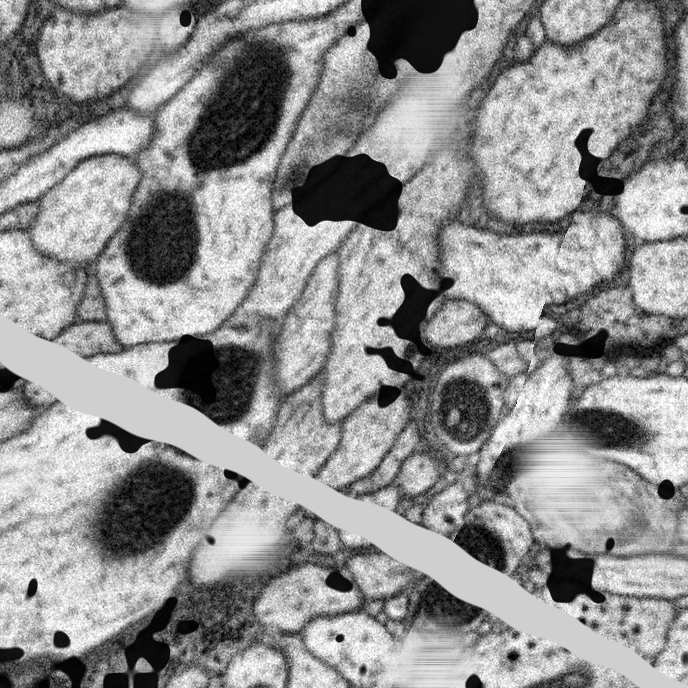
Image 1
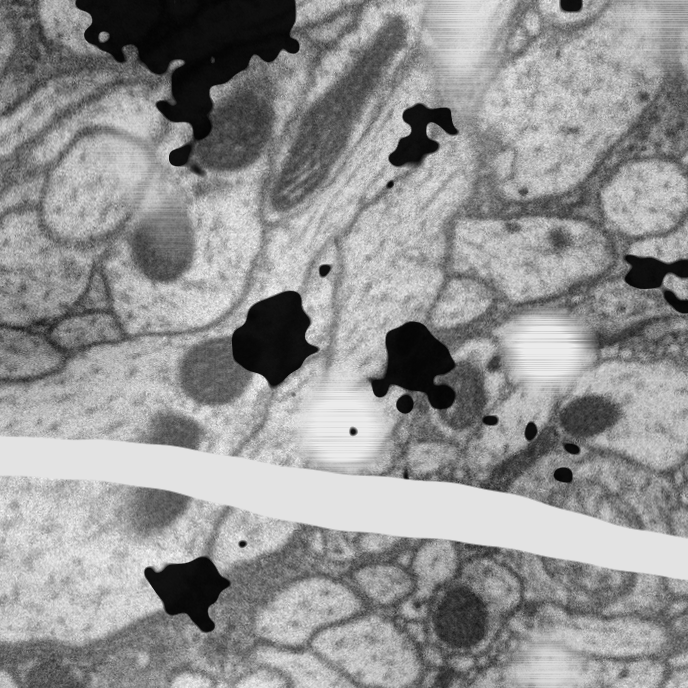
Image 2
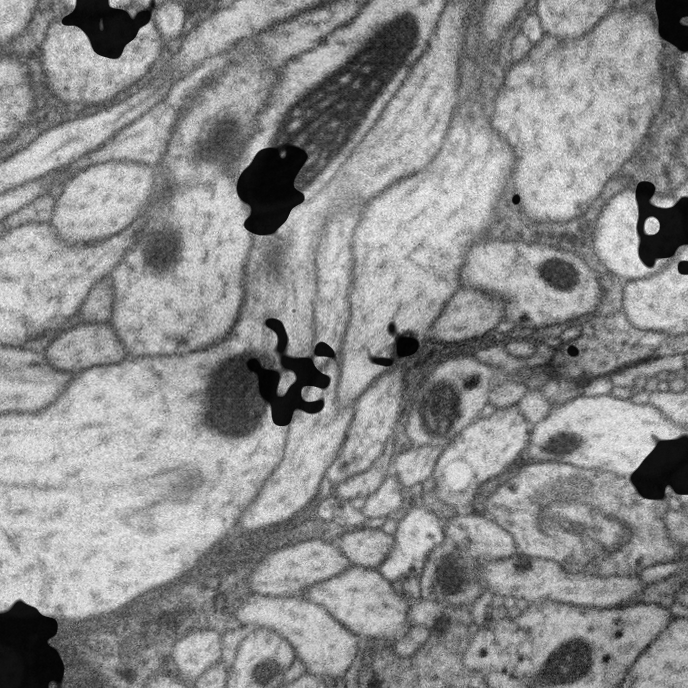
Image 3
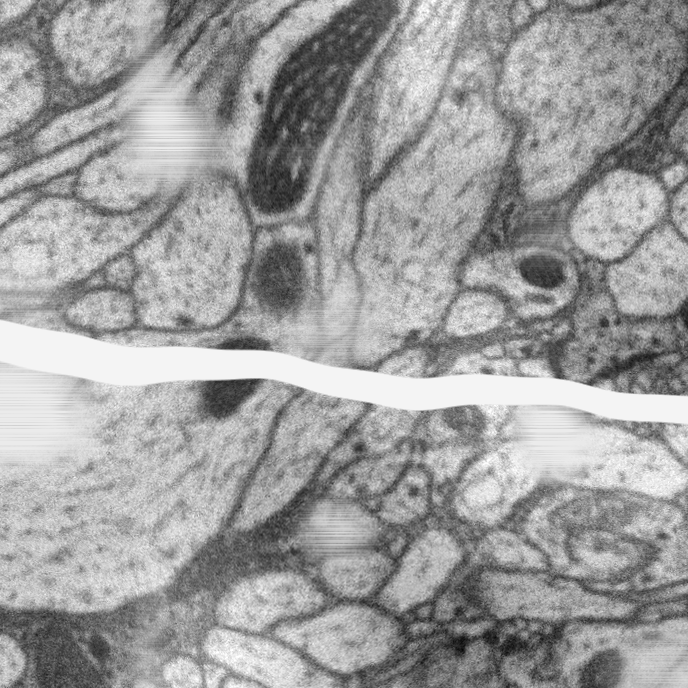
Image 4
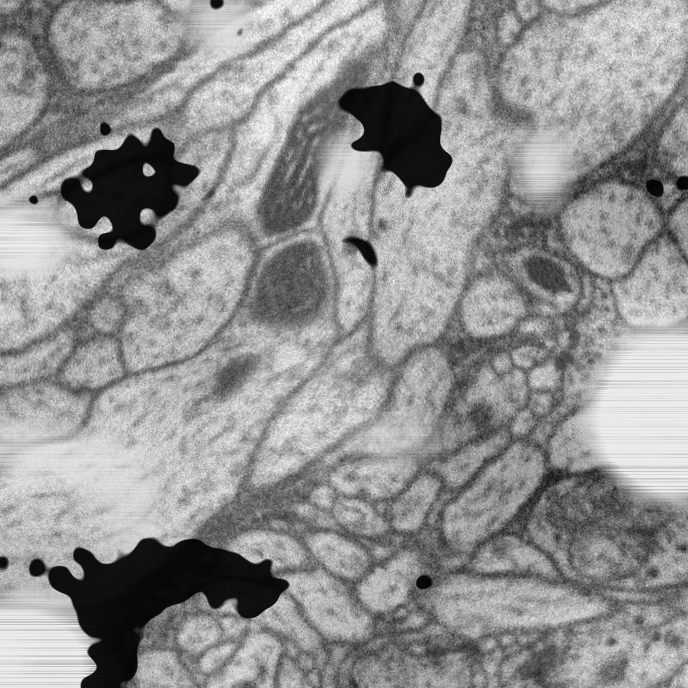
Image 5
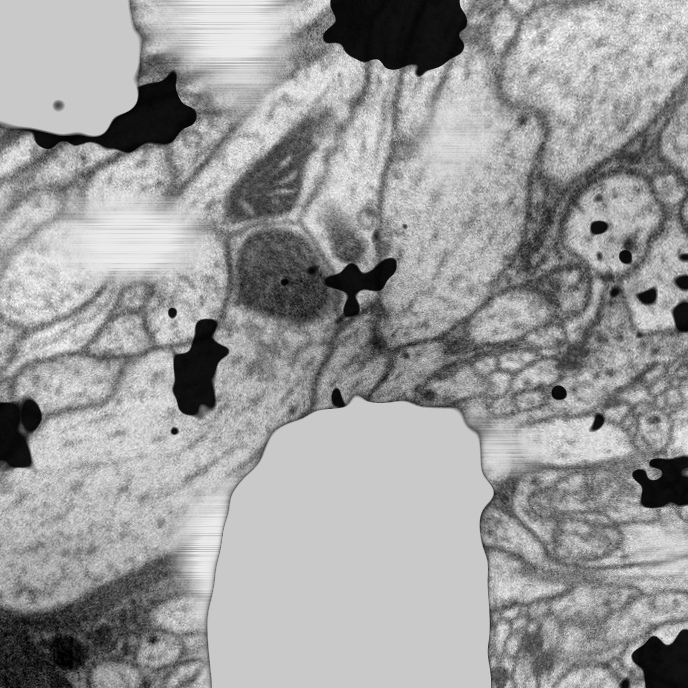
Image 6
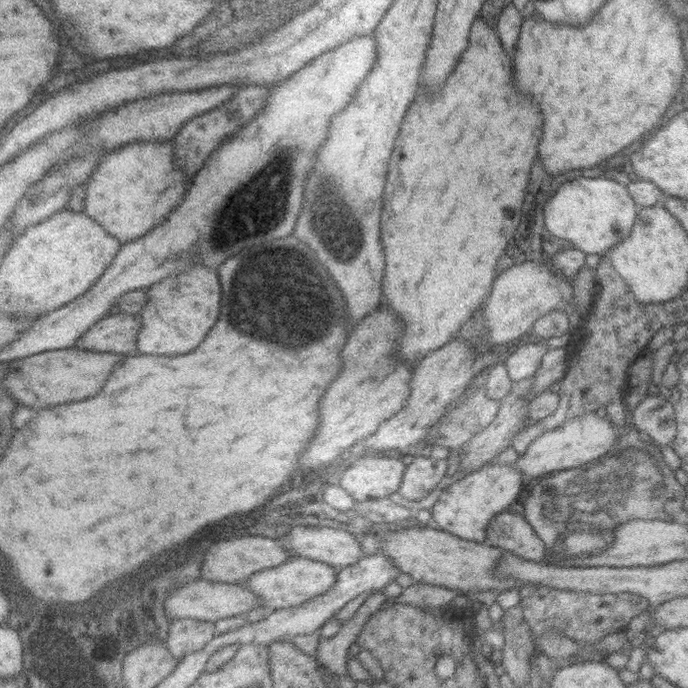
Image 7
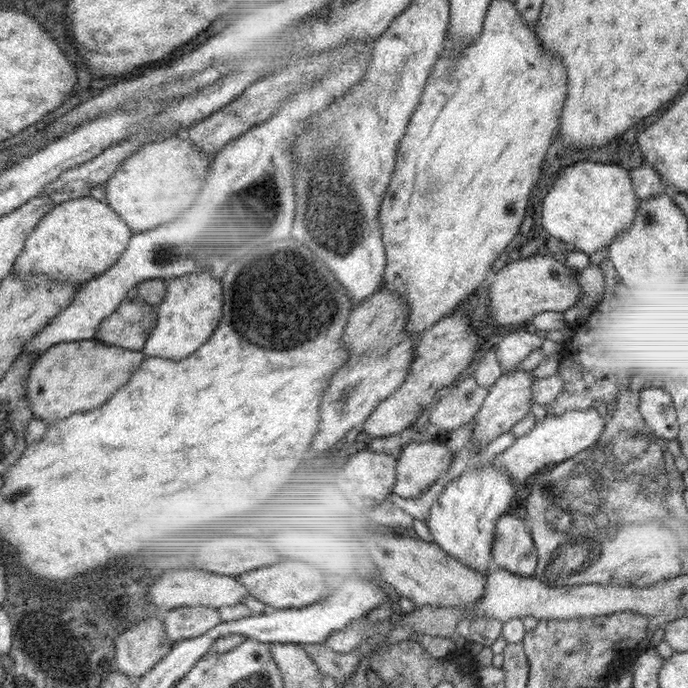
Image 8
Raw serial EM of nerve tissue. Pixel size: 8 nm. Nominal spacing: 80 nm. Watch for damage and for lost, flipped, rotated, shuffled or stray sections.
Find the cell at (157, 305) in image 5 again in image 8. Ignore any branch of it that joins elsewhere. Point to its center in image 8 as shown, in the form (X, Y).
(193, 309)

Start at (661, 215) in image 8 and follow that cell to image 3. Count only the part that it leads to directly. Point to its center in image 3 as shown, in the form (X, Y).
(673, 300)

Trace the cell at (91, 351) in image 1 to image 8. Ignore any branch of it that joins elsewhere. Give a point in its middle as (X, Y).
(132, 326)

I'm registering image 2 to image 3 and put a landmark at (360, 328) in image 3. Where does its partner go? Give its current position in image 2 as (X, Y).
(359, 323)

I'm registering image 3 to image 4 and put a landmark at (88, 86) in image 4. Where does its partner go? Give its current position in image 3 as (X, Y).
(86, 98)

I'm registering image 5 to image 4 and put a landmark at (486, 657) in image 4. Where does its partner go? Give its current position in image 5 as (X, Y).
(463, 671)

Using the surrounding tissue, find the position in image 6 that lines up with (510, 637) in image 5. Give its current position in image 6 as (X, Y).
(512, 609)

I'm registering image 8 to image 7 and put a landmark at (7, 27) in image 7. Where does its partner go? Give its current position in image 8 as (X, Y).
(9, 57)

